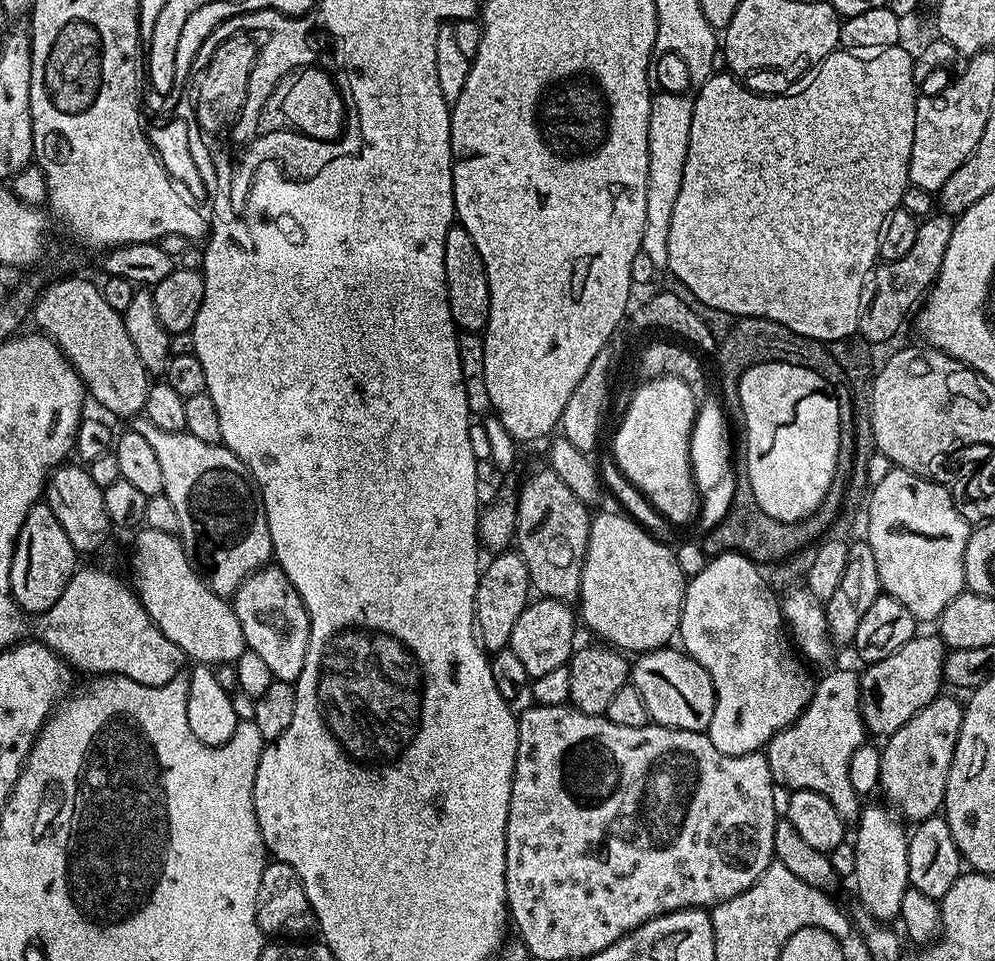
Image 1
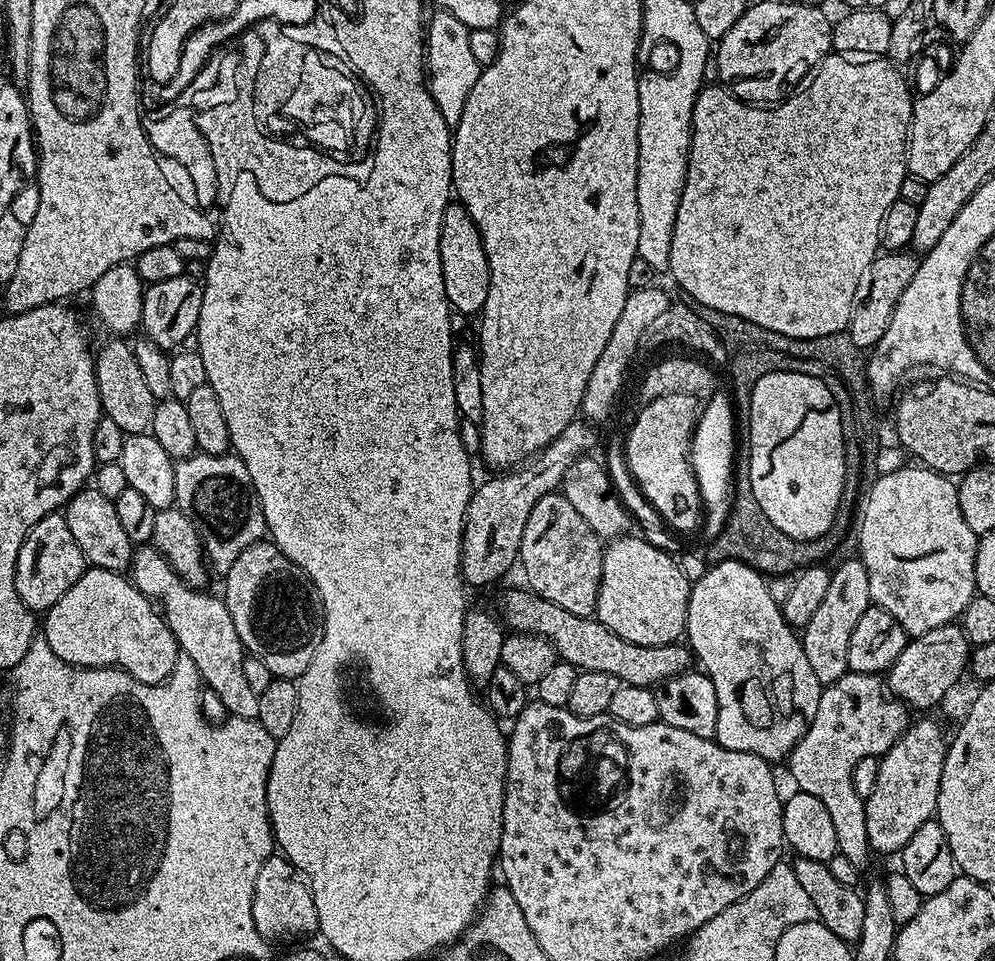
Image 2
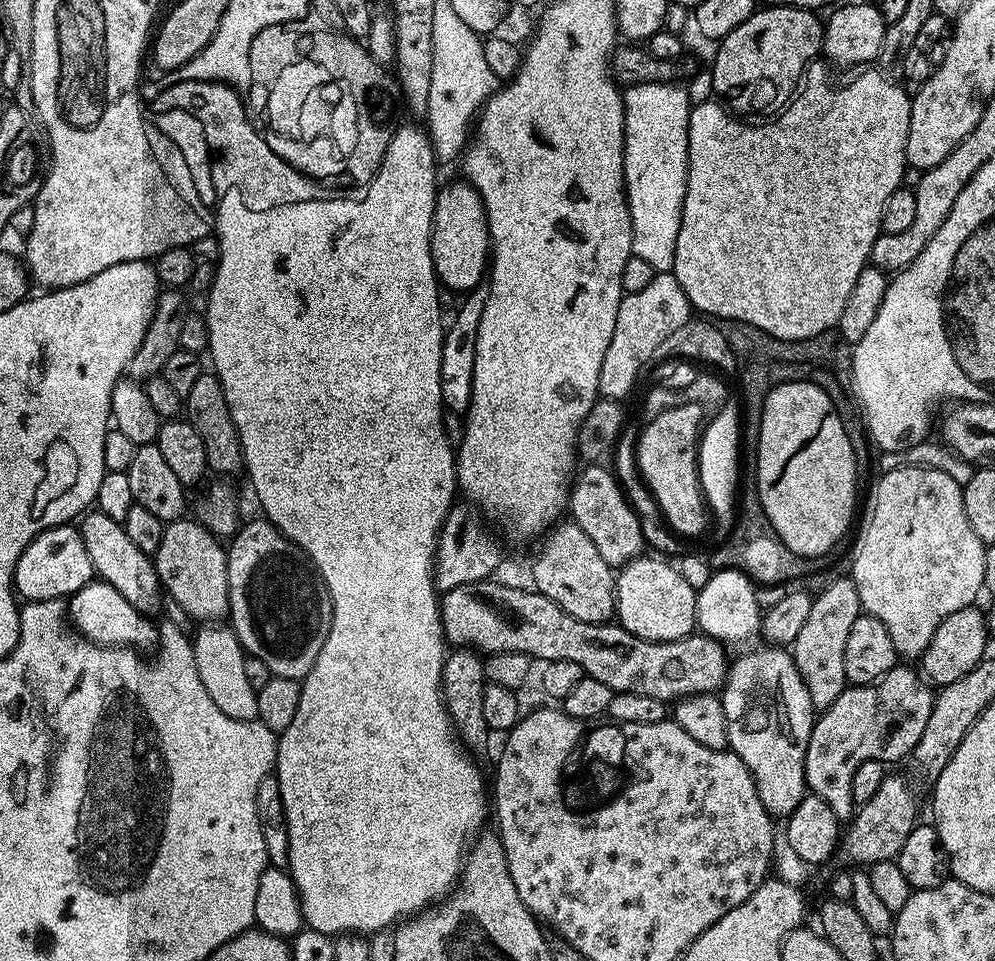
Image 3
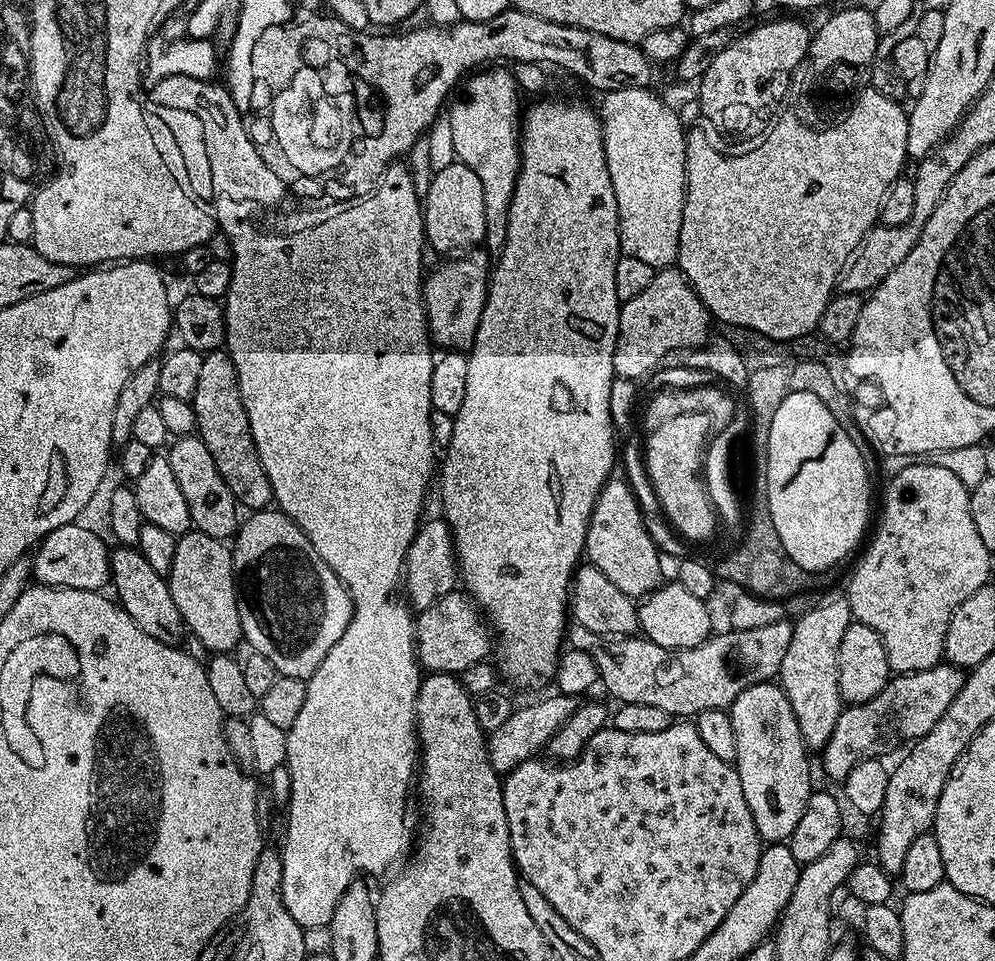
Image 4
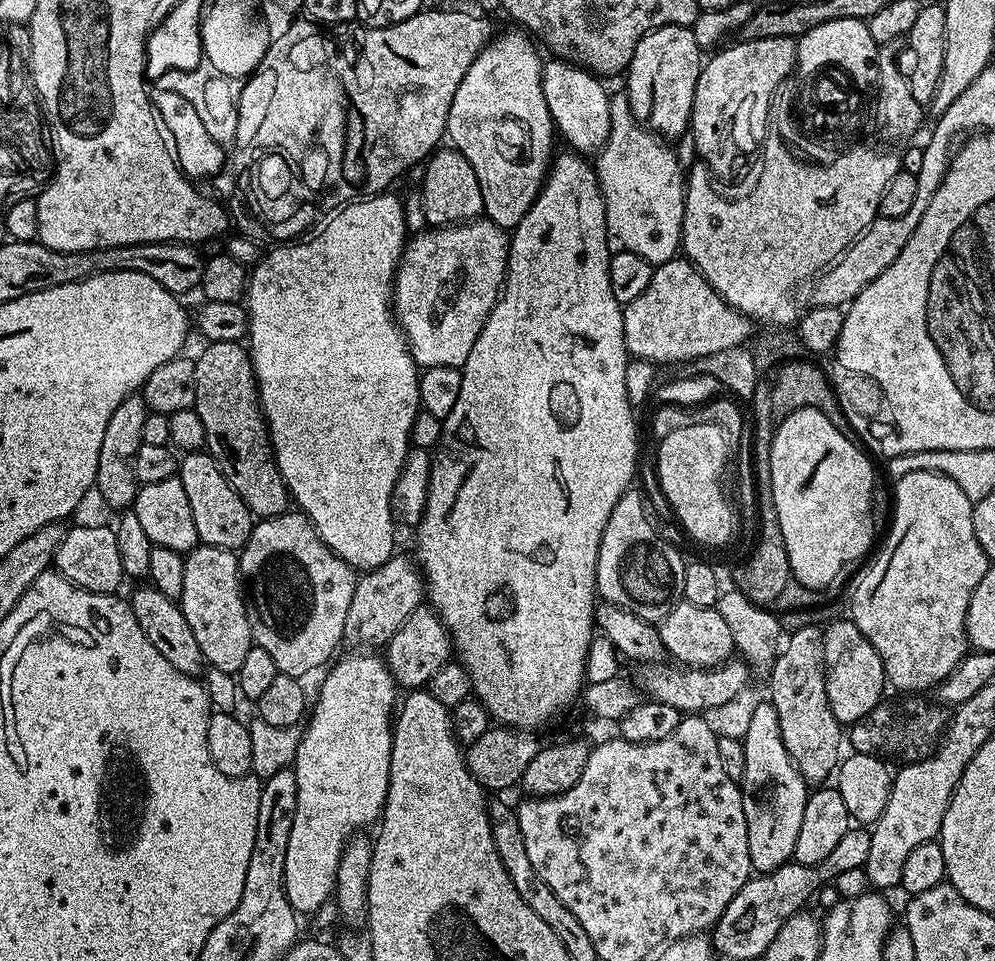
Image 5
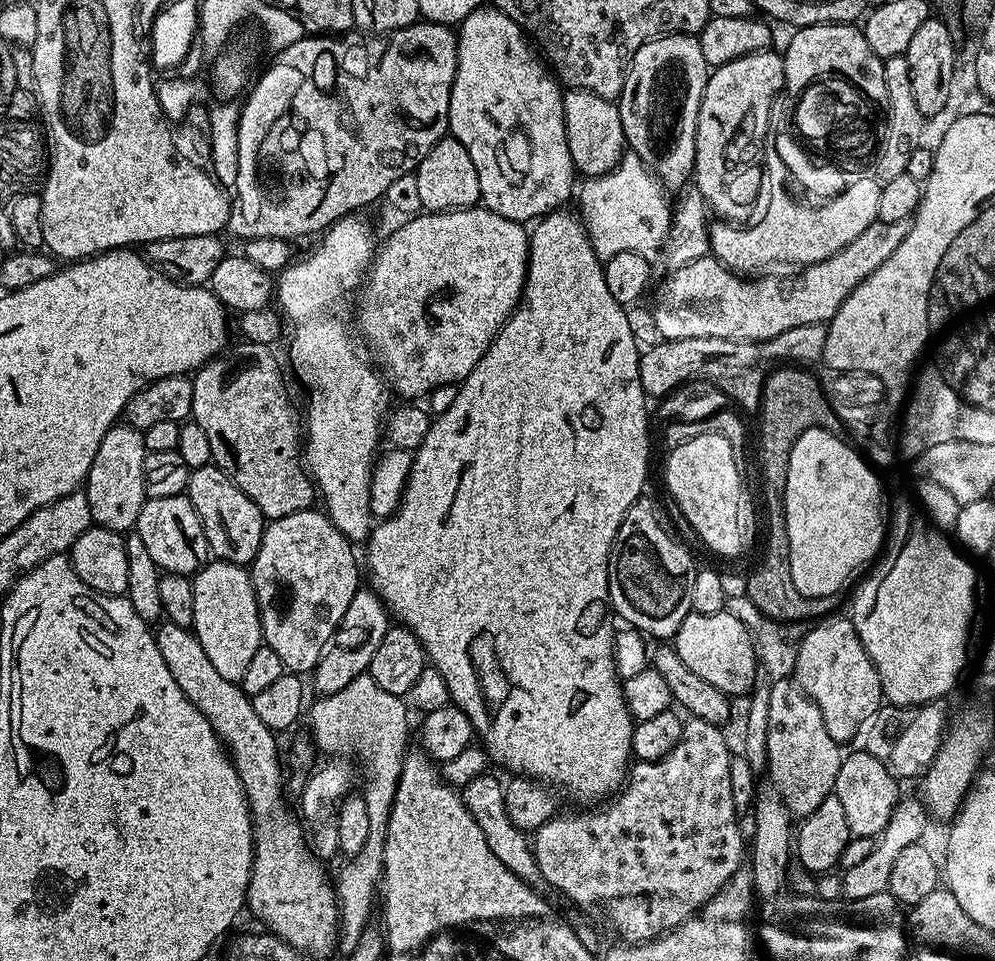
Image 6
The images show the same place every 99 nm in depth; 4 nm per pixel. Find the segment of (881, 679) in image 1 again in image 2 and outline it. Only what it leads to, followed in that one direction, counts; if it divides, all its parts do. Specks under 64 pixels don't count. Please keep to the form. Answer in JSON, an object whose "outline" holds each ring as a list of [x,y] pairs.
{"outline":[[[953,622],[938,626],[938,630],[926,630],[926,634],[913,636],[898,654],[898,658],[886,673],[889,692],[904,701],[909,709],[932,708],[940,703],[942,694],[954,686],[965,675],[970,655],[970,645],[964,629]]]}

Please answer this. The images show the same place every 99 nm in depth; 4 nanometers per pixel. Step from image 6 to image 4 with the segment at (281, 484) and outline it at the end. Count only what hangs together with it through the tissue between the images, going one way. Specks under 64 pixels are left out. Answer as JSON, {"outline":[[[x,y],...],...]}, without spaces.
{"outline":[[[217,350],[204,356],[198,390],[194,390],[190,403],[196,415],[196,432],[206,450],[210,450],[210,458],[214,458],[218,474],[222,474],[222,482],[230,486],[234,498],[243,507],[245,504],[248,510],[267,509],[273,503],[272,487],[248,430],[248,415],[242,406],[236,371],[227,351]]]}

